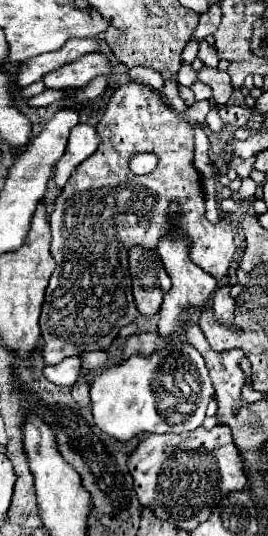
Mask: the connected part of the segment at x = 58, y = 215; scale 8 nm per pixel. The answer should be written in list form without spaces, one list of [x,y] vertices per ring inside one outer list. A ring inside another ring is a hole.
[[[141,83],[121,85],[111,95],[107,111],[97,123],[97,133],[101,137],[99,149],[73,171],[65,189],[57,197],[55,209],[49,217],[53,233],[51,255],[57,261],[57,269],[49,281],[39,321],[41,337],[45,343],[41,351],[45,365],[57,365],[65,357],[73,357],[85,351],[107,349],[117,337],[119,329],[139,317],[127,275],[127,251],[135,243],[147,249],[157,247],[159,237],[171,231],[171,219],[167,217],[167,209],[171,203],[179,203],[183,207],[179,227],[193,241],[191,259],[201,269],[211,273],[215,279],[223,279],[235,253],[231,221],[209,223],[205,217],[205,195],[199,179],[201,175],[193,167],[193,125],[175,111],[171,111],[171,107],[161,99],[157,91]],[[141,151],[155,153],[159,157],[159,163],[147,175],[133,175],[129,171],[129,161]]]

